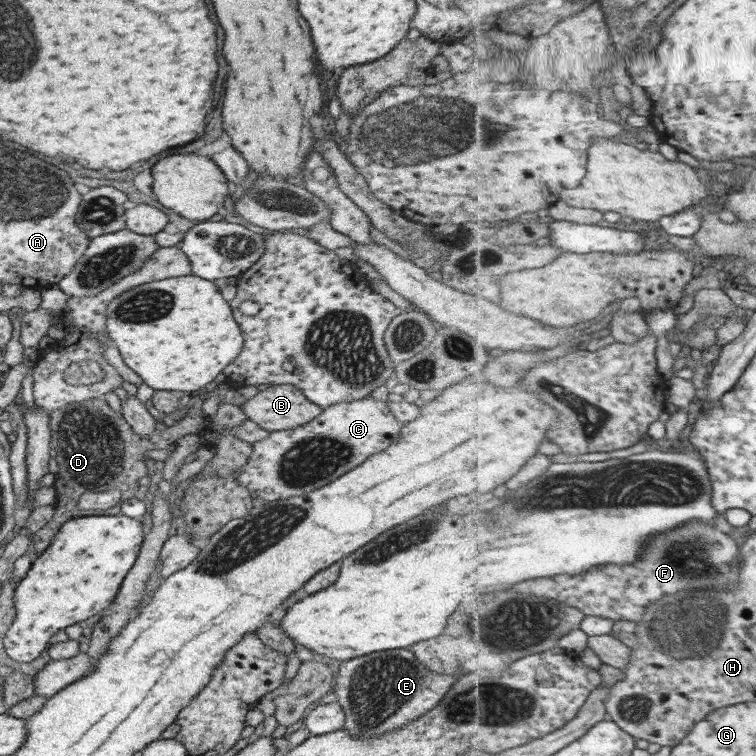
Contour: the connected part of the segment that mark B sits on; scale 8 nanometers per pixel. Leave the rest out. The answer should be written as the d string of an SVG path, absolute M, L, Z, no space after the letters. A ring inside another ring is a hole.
M289 383L269 384L253 397L245 399L240 408L247 419L269 433L295 429L323 410L309 402L298 388Z

